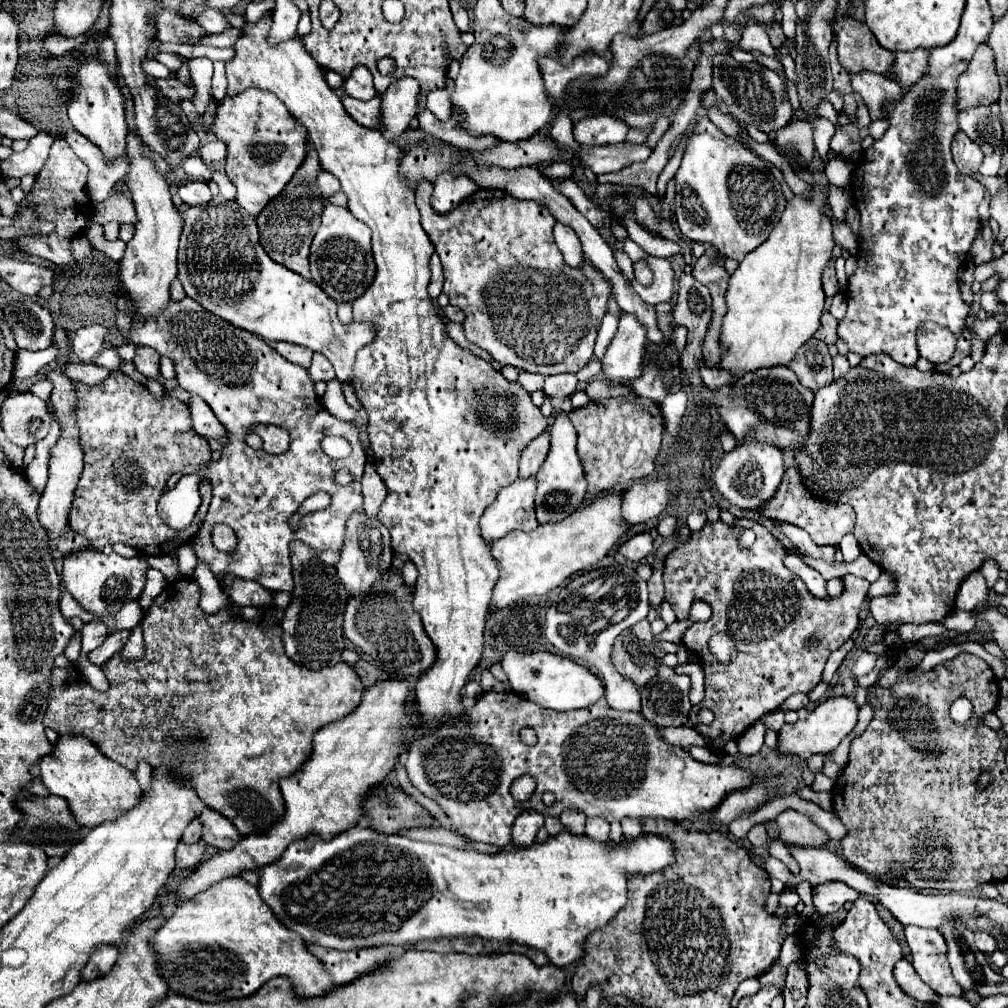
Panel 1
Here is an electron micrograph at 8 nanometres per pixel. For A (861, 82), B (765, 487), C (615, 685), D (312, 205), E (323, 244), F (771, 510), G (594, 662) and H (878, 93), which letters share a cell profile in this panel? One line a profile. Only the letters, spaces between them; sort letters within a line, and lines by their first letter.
A H
B
C G
D
E
F

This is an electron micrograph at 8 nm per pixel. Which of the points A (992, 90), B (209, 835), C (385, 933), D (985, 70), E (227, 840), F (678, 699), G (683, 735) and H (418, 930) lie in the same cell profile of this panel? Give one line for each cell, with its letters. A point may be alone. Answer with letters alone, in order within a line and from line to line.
A D
B E
C H
F
G

